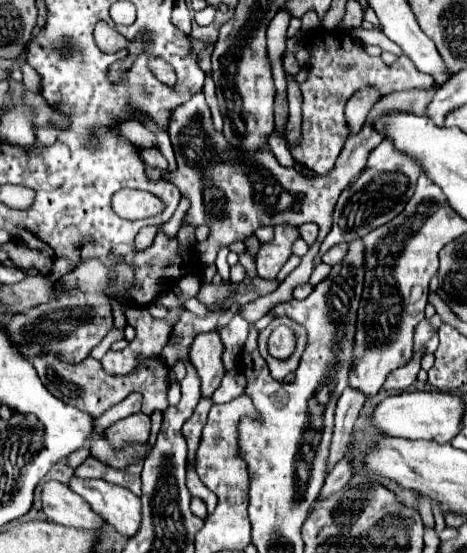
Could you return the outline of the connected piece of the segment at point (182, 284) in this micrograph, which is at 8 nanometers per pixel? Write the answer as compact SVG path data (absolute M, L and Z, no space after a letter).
M188 275L178 281L178 286L181 291L180 295L177 295L180 306L184 307L184 302L190 298L196 296L200 289L200 279L198 275Z

